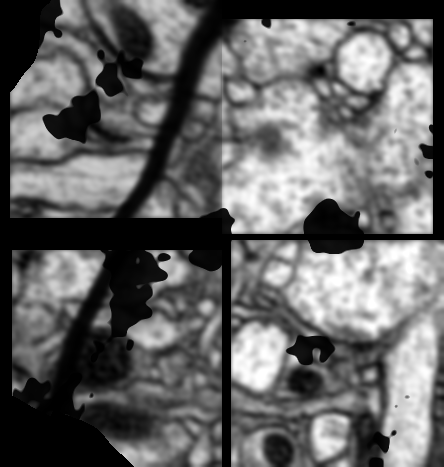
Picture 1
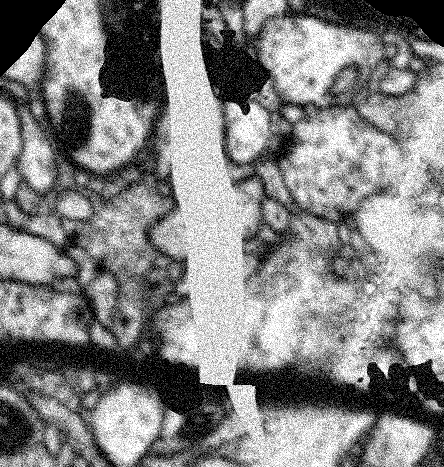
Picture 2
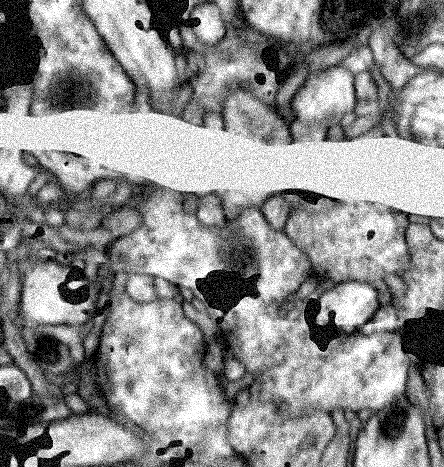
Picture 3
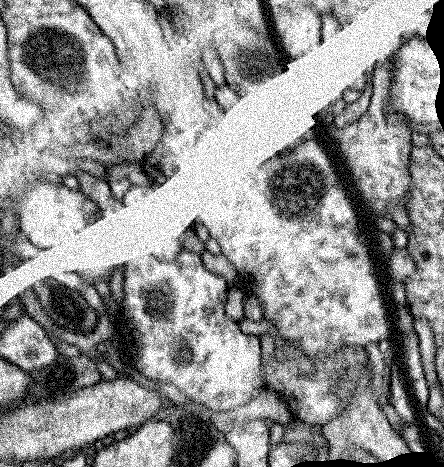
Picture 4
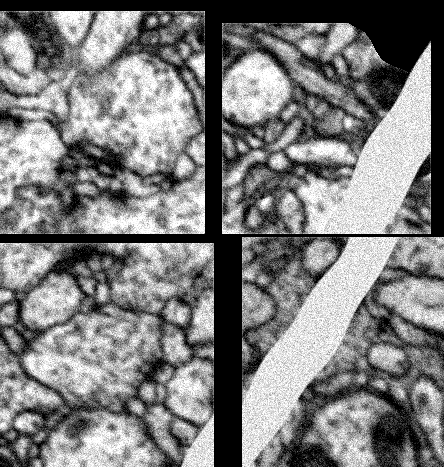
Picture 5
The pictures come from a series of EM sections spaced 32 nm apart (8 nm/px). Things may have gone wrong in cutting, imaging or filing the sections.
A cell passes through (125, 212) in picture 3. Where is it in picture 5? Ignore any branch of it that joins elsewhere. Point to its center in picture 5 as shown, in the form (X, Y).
(254, 219)

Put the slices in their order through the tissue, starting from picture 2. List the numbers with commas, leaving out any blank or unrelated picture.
2, 5, 1, 3, 4

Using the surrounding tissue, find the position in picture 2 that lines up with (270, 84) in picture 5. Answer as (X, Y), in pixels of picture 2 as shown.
(114, 427)

